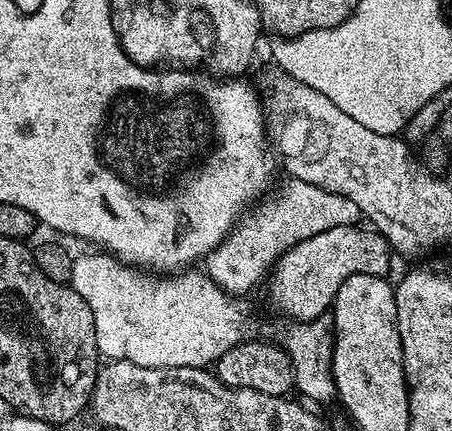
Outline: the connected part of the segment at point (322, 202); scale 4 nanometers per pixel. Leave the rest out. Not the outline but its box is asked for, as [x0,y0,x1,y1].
[204,178,361,296]

